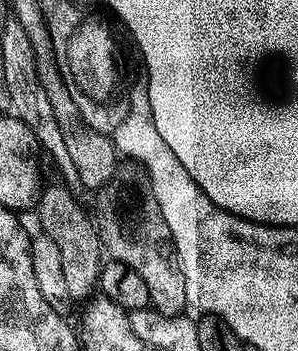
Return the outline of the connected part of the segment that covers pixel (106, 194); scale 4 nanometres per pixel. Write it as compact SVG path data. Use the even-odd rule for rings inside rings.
M131 159L117 164L112 178L101 189L95 190L94 197L94 224L103 252L111 260L126 263L126 267L142 275L150 290L151 308L166 315L183 314L189 308L186 279L178 268L170 227L166 227L166 219L162 219L158 195L154 195L152 180L143 165Z

